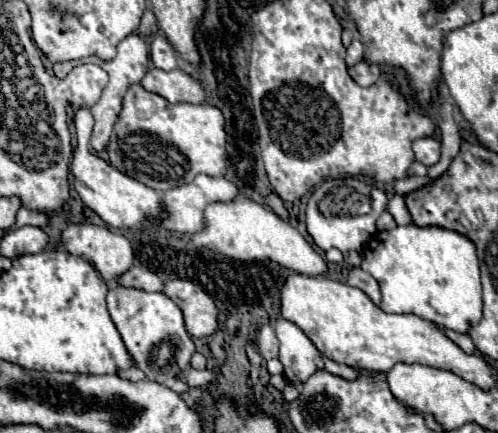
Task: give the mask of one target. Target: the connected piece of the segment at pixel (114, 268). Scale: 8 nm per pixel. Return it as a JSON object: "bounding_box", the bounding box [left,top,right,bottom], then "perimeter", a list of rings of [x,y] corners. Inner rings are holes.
{"bounding_box":[63,225,135,281],"perimeter":[[[69,225],[63,235],[63,247],[71,255],[87,259],[105,281],[113,281],[123,275],[135,260],[131,243],[109,231],[107,227],[97,225]]]}

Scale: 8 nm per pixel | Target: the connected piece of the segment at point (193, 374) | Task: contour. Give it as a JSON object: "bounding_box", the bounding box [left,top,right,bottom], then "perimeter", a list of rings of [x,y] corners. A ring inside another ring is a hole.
{"bounding_box":[186,368,216,387],"perimeter":[[[190,368],[186,383],[189,387],[199,387],[202,385],[206,385],[209,382],[211,382],[216,377],[216,373],[213,370],[195,370],[193,368]]]}

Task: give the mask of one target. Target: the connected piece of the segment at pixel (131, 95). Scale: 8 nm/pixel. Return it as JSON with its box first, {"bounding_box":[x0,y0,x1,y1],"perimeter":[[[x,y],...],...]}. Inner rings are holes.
{"bounding_box":[107,85,225,191],"perimeter":[[[131,85],[123,99],[123,111],[115,125],[111,143],[107,147],[111,165],[141,181],[143,185],[155,191],[167,191],[179,187],[183,183],[191,183],[195,175],[205,173],[211,177],[219,177],[225,173],[225,119],[217,107],[211,105],[189,105],[189,103],[169,103],[157,93],[145,91],[141,85]]]}

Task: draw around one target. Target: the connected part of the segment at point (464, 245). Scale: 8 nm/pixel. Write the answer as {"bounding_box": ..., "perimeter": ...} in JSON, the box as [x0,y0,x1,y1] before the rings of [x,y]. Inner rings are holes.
{"bounding_box":[363,227,481,333],"perimeter":[[[395,227],[391,231],[375,233],[363,251],[363,271],[369,271],[381,289],[381,309],[385,313],[415,313],[441,329],[467,333],[481,319],[481,281],[475,245],[457,231],[443,227]]]}

